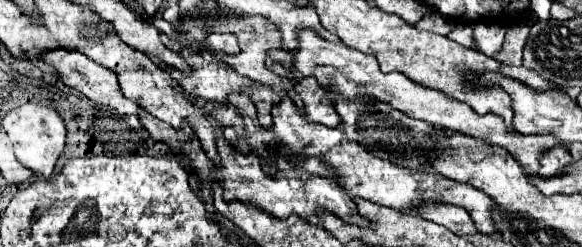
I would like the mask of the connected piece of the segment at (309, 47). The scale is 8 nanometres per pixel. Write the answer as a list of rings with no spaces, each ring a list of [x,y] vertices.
[[[310,29],[300,31],[300,49],[294,51],[294,69],[304,77],[308,77],[308,75],[316,77],[322,87],[336,89],[344,99],[354,101],[354,99],[366,95],[366,97],[372,97],[376,101],[388,103],[388,105],[392,105],[392,109],[398,109],[408,117],[422,119],[434,127],[440,127],[440,129],[446,127],[446,129],[460,131],[460,133],[476,137],[476,139],[486,139],[486,141],[498,143],[524,167],[524,171],[528,171],[532,175],[538,173],[538,169],[540,169],[538,157],[540,157],[542,149],[550,149],[556,143],[562,143],[550,135],[512,133],[506,129],[504,119],[500,115],[494,115],[494,113],[478,115],[468,105],[446,97],[438,89],[430,89],[430,87],[424,87],[420,83],[414,83],[404,73],[396,73],[396,71],[394,73],[382,73],[378,67],[378,61],[372,55],[350,49],[344,43],[330,43],[322,37],[316,37],[316,33]]]

